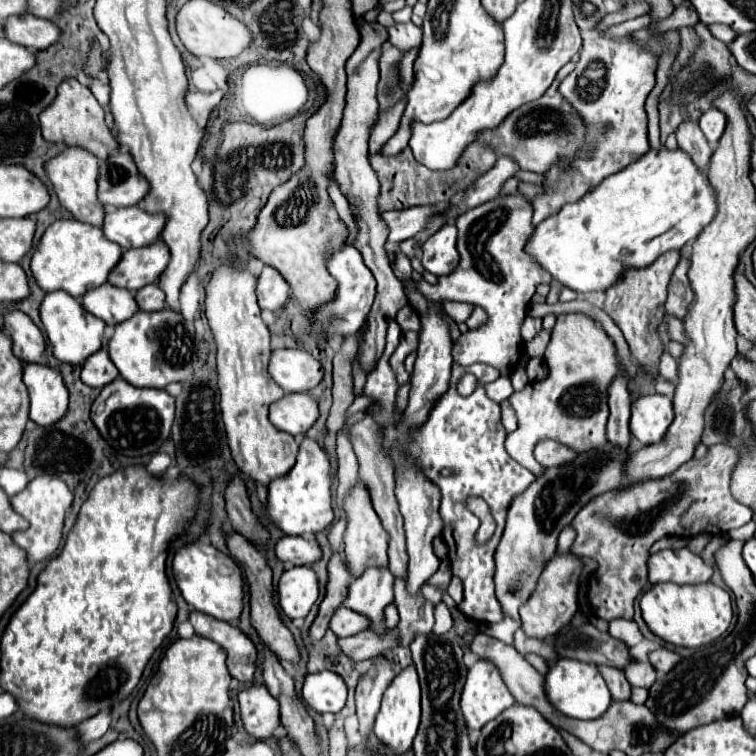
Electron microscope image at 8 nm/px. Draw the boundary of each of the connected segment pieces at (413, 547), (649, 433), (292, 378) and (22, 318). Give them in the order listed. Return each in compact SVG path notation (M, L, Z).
M407 468L395 474L397 480L397 488L395 488L395 496L399 500L399 510L405 518L405 534L407 534L407 554L409 554L409 566L407 566L407 592L411 596L417 596L421 586L437 572L439 568L439 558L433 552L433 538L441 534L443 522L439 516L439 490L437 486L433 486L433 482L429 482L421 472L417 472L415 468Z
M641 396L631 404L631 434L643 444L655 444L665 436L673 416L673 402L667 396Z
M279 348L273 350L269 374L285 392L307 392L321 382L323 368L305 350Z
M11 308L5 314L3 330L9 332L13 340L13 354L23 362L41 362L41 354L45 350L45 340L41 330L33 324L33 320L19 312L17 308Z

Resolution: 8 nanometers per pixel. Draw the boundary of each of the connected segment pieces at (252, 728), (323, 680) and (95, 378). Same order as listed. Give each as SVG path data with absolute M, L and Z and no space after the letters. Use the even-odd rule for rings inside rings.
M251 684L239 692L239 706L241 706L241 718L245 724L245 730L255 736L257 740L265 740L273 736L275 728L279 726L279 702L269 694L265 684Z
M323 670L305 676L303 702L315 712L335 714L345 706L345 698L347 698L347 686L339 674Z
M101 348L97 354L91 354L81 366L81 380L91 388L103 388L105 384L113 382L117 374L119 370L111 362L105 348Z

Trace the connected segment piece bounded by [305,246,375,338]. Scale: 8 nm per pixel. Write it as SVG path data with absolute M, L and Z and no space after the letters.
M345 246L341 250L335 250L327 258L327 270L337 280L335 298L331 302L327 302L325 306L319 306L317 310L307 314L311 324L305 330L313 338L333 338L335 334L339 334L343 338L353 336L361 328L361 324L365 322L365 318L367 318L367 314L371 310L371 304L373 304L373 296L375 296L373 274L363 264L361 254L357 254L357 250L353 246Z

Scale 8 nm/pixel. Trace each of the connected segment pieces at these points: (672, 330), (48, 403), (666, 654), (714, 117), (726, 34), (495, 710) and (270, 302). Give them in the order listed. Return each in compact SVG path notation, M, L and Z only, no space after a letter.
M671 316L669 320L669 336L673 338L673 340L677 340L677 342L681 342L681 344L689 344L689 336L685 334L685 328L683 328L683 322L679 320L679 318L675 318L675 316Z
M25 364L23 382L29 390L29 418L39 426L55 424L67 412L67 388L55 368L43 364Z
M657 648L657 650L653 650L653 652L649 654L649 662L653 664L653 668L655 668L657 672L667 674L667 672L679 662L679 654L675 654L675 652L669 650L669 648Z
M709 108L709 110L699 118L701 130L703 130L703 134L707 136L707 140L709 140L711 144L719 142L721 134L723 134L723 130L725 130L725 122L727 122L727 120L725 120L725 114L719 112L717 108Z
M713 24L711 26L711 32L715 38L723 40L728 46L733 42L733 38L737 38L737 32L731 28L731 26L721 26L721 24Z
M479 660L467 674L459 704L467 728L481 730L489 720L513 706L515 698L503 684L499 670L491 662Z
M265 266L257 284L259 306L263 310L275 312L285 304L287 296L289 296L289 284L285 282L285 278L275 268Z

